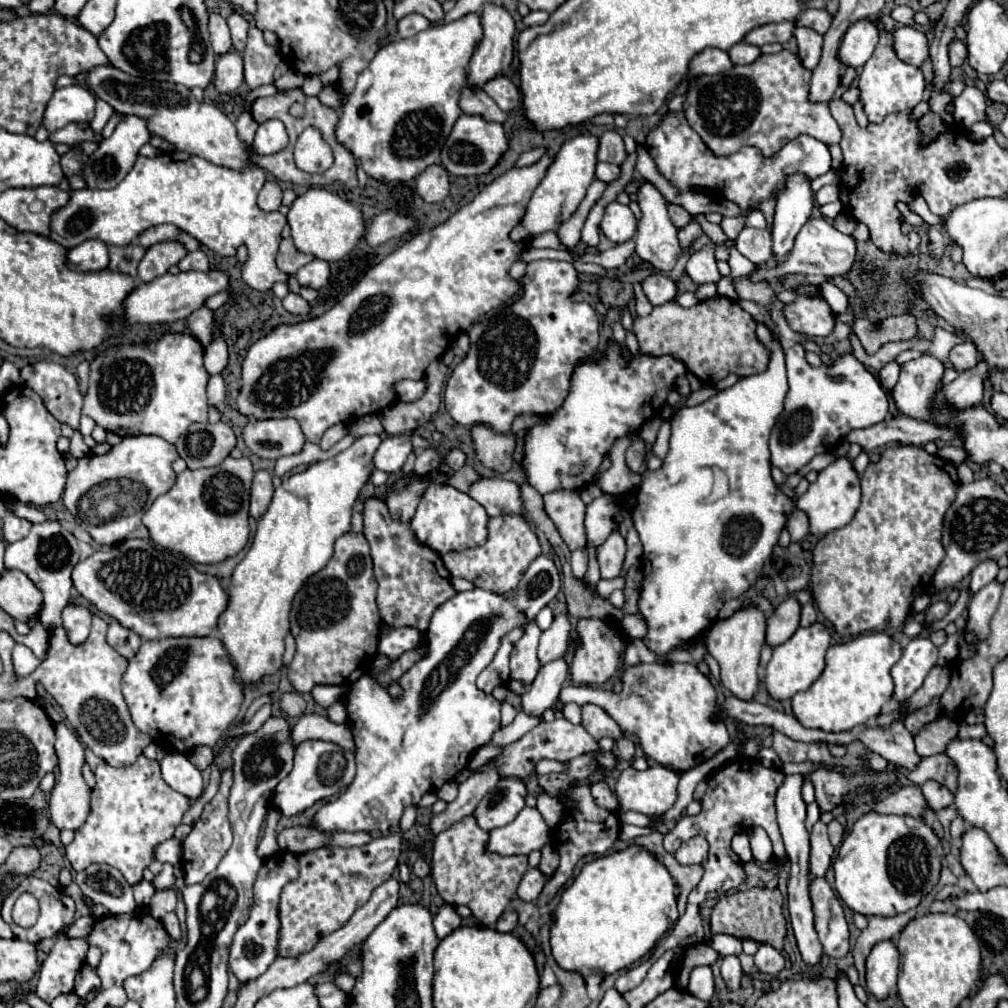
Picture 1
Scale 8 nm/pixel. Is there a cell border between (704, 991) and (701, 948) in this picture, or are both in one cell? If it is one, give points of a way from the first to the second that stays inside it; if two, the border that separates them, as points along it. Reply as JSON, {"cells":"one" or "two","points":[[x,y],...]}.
{"cells":"two","points":[[686,990],[690,972],[695,967],[711,966]]}

